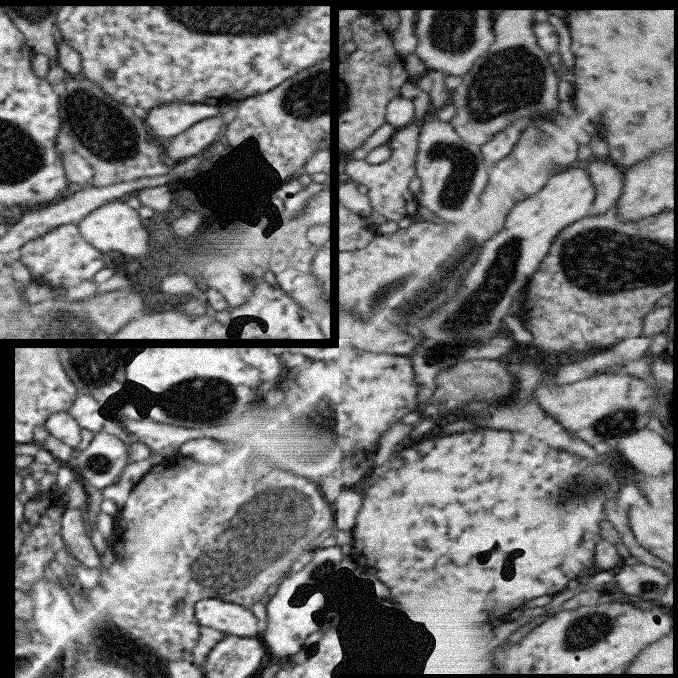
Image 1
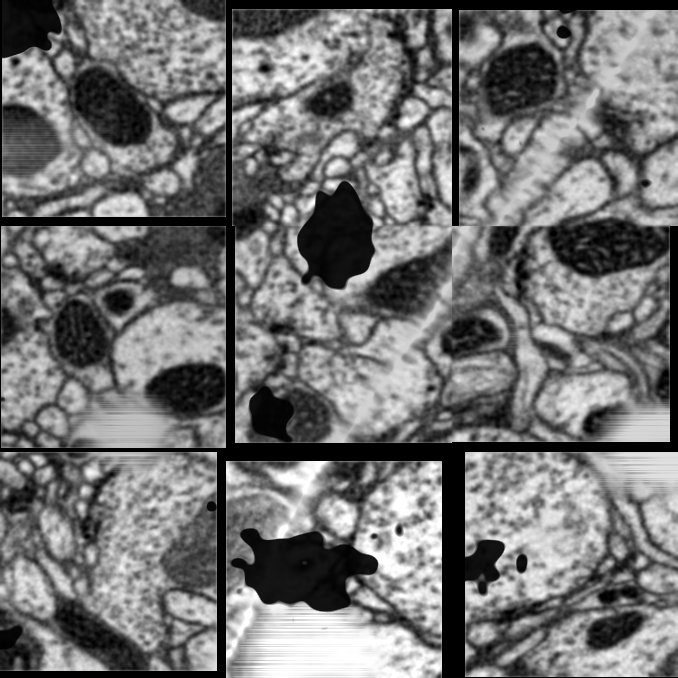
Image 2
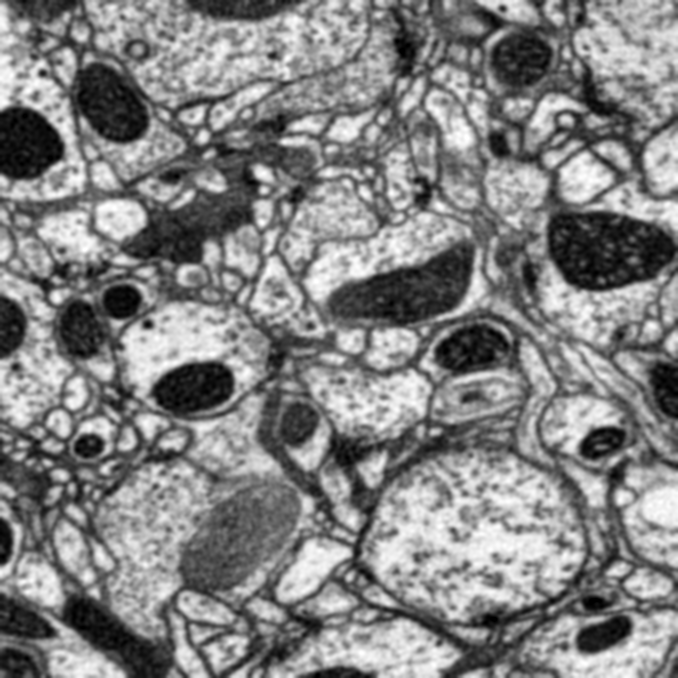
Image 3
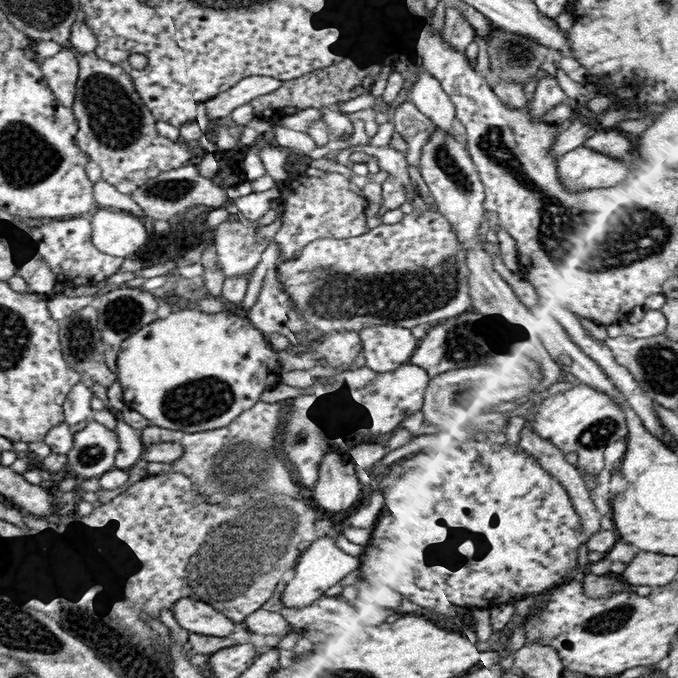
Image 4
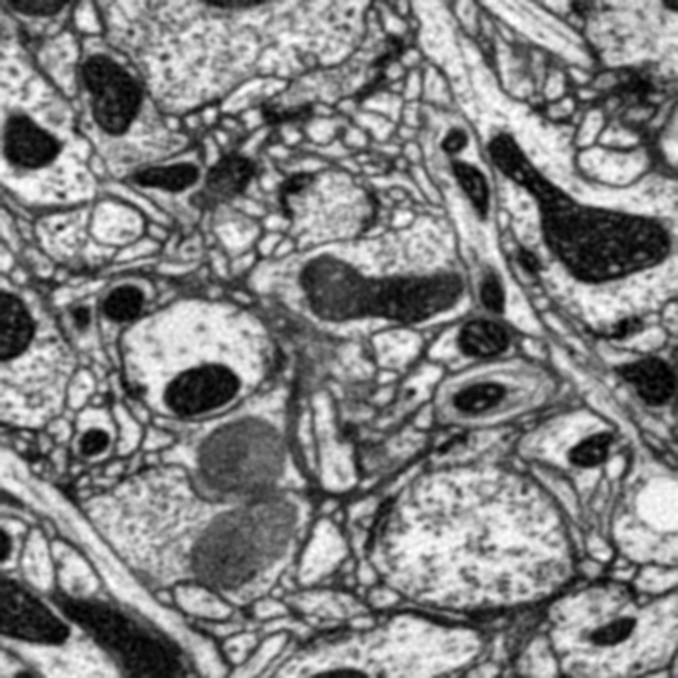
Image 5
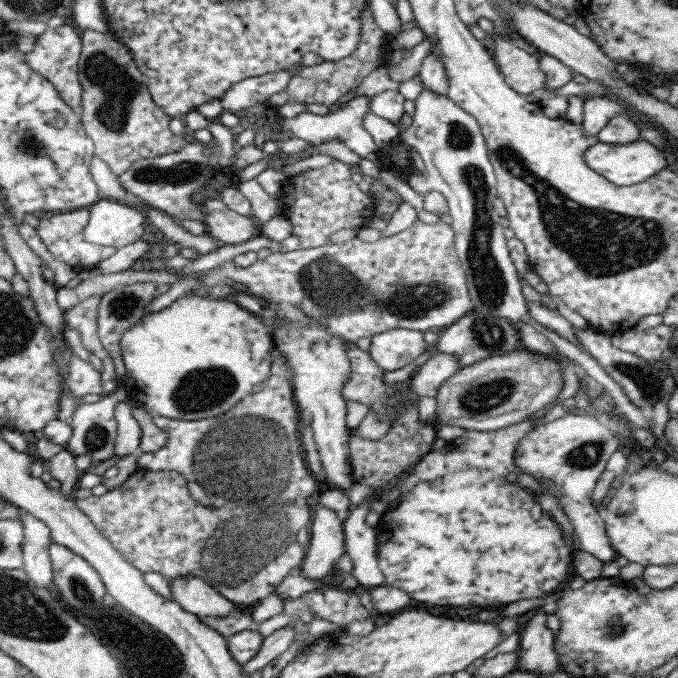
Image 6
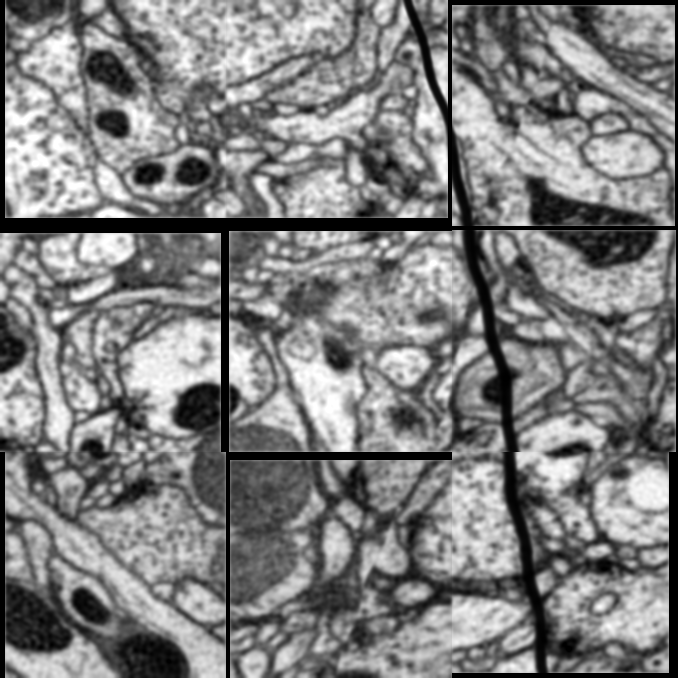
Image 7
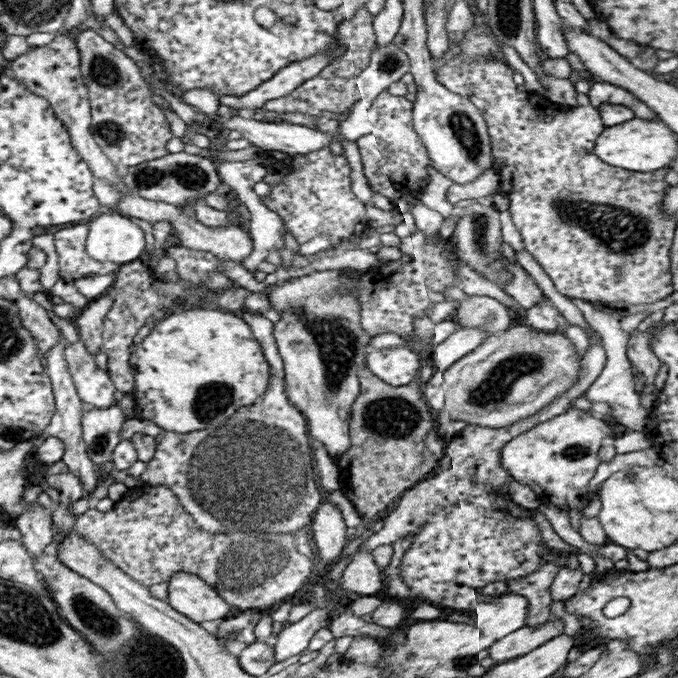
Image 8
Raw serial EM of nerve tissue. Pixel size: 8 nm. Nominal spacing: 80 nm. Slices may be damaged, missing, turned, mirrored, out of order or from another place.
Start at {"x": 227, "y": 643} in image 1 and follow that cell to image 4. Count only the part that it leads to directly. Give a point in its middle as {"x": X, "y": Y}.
{"x": 227, "y": 665}

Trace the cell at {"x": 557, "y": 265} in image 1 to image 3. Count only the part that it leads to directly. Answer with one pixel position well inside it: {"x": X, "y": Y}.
{"x": 596, "y": 267}

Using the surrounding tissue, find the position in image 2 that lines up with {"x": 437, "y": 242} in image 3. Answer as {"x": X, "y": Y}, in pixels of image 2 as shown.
{"x": 443, "y": 238}

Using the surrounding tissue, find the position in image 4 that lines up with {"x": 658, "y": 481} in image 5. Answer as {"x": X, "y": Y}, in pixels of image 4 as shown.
{"x": 658, "y": 468}

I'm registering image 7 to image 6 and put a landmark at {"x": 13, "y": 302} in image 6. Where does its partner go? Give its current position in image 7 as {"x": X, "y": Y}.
{"x": 6, "y": 320}

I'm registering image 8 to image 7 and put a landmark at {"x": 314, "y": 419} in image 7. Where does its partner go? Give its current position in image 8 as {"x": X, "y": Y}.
{"x": 309, "y": 415}

